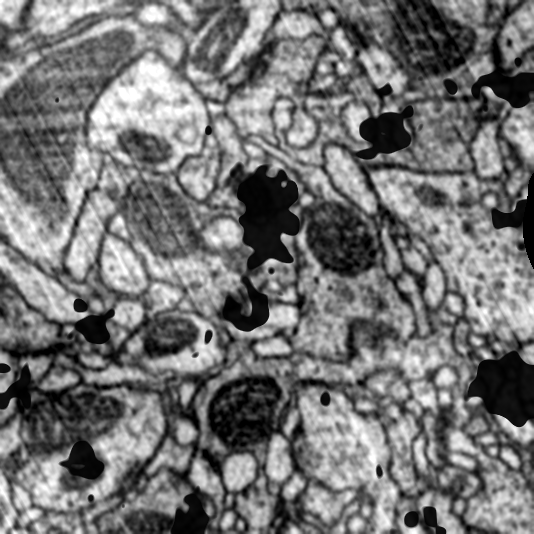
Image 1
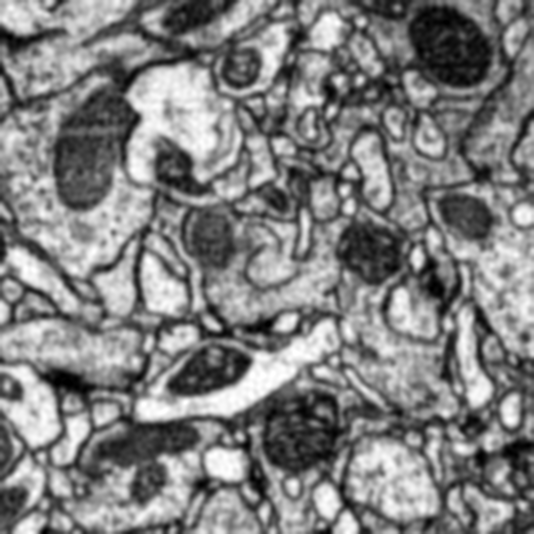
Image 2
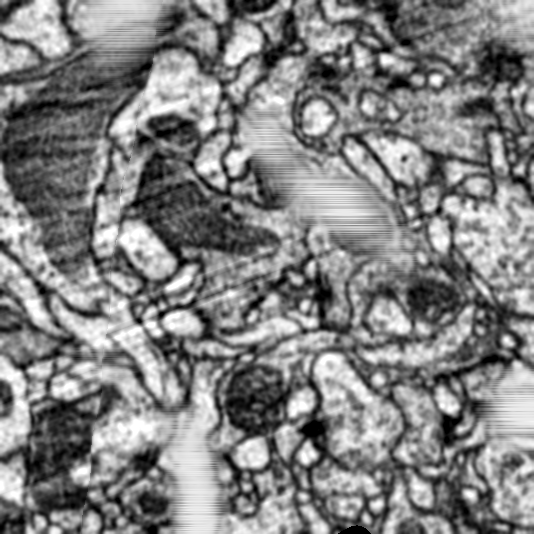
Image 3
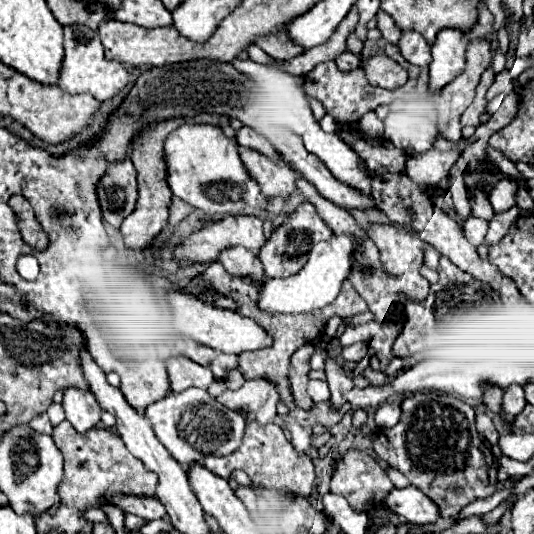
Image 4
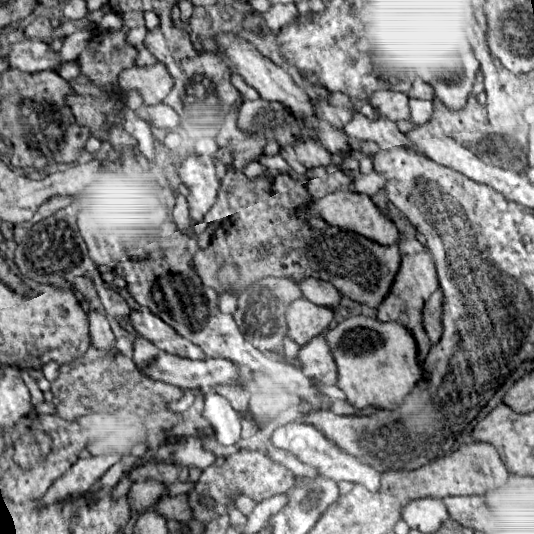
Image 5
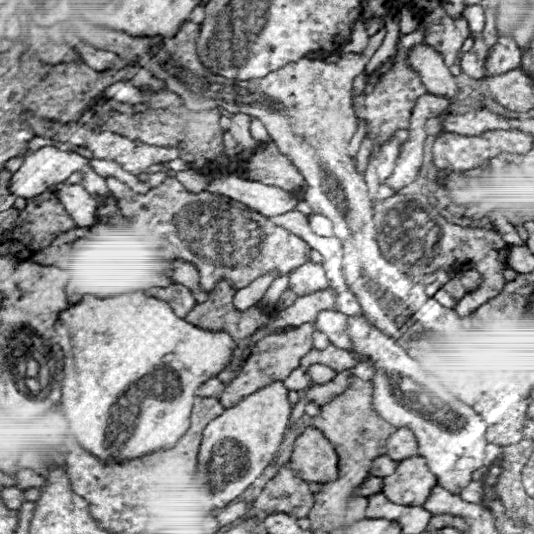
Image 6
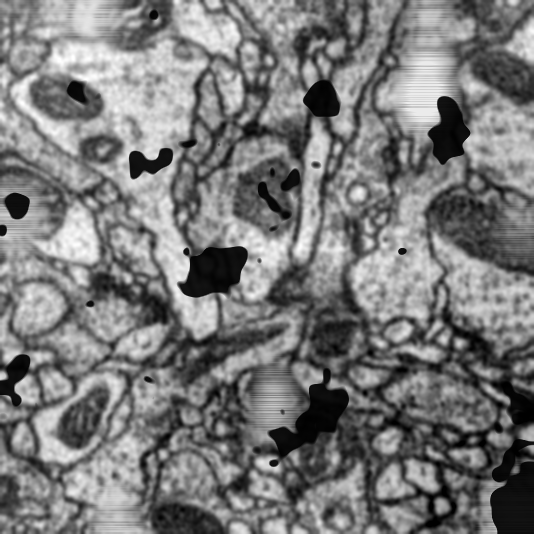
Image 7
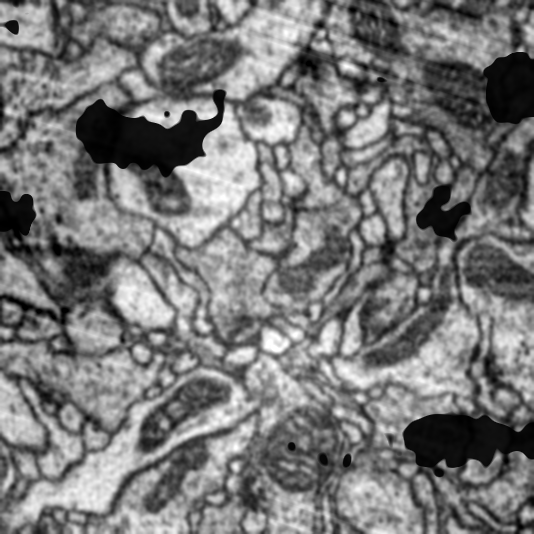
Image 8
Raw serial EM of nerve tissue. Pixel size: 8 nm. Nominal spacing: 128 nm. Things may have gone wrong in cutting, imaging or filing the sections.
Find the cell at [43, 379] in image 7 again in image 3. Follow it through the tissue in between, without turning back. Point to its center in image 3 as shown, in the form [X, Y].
[64, 389]

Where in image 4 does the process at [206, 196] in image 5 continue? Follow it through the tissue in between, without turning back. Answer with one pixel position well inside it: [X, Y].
[299, 365]

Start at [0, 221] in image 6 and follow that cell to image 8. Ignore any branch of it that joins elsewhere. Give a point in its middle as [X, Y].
[323, 48]

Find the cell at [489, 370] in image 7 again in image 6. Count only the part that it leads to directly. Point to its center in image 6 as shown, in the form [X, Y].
[306, 106]

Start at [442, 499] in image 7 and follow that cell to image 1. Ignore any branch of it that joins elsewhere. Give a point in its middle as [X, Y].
[507, 504]

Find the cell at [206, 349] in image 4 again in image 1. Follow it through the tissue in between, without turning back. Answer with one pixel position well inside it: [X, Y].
[165, 297]

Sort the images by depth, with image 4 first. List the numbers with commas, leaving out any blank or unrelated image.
4, 5, 3, 1, 2, 8, 6, 7

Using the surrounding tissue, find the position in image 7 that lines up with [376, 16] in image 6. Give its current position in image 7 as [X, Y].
[484, 361]

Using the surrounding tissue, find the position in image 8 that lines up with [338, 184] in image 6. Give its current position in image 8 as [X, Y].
[354, 377]

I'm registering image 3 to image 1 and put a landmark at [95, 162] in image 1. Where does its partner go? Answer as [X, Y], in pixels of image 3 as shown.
[107, 174]

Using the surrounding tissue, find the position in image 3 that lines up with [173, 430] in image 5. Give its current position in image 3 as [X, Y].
[390, 89]

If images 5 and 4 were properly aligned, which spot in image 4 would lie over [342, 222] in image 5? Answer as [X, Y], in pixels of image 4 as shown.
[193, 309]

